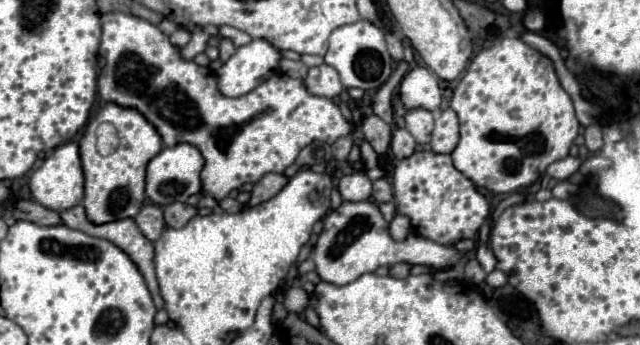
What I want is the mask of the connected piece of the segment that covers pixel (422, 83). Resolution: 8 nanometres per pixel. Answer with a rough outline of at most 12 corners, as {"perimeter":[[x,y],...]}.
{"perimeter":[[415,66],[401,80],[407,110],[439,110],[437,76]]}

